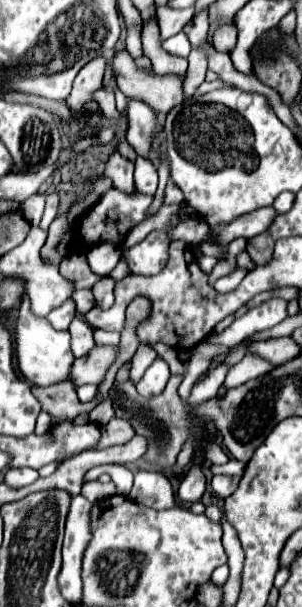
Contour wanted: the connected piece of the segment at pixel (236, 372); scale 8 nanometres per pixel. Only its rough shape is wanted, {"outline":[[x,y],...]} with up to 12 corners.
{"outline":[[251,355],[231,367],[223,387],[235,389],[273,369]]}

